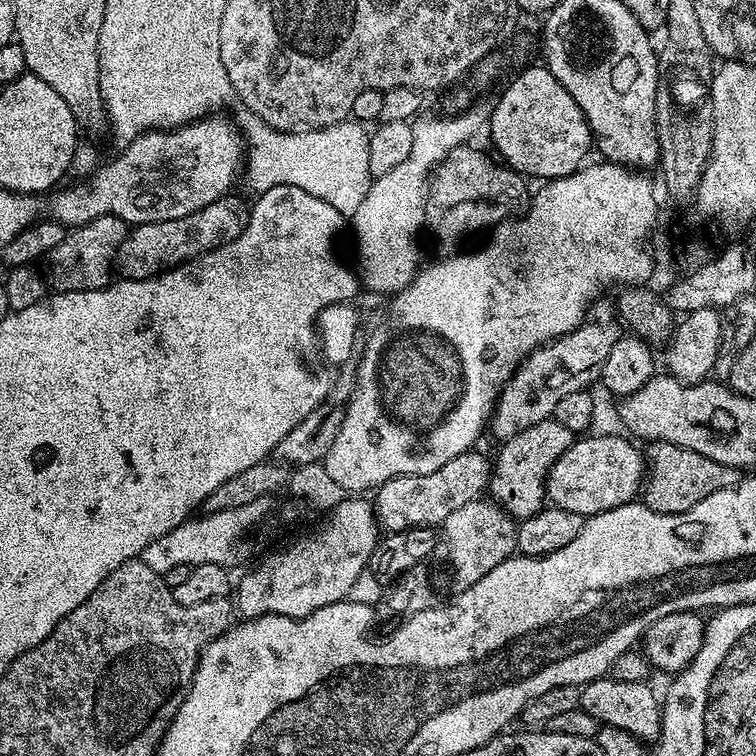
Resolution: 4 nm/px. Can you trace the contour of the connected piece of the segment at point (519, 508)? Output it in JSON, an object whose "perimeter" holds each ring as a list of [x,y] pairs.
{"perimeter":[[[554,419],[538,422],[505,439],[490,468],[487,491],[491,499],[517,522],[530,518],[530,514],[538,514],[546,504],[547,474],[556,459],[572,445],[573,439],[574,433],[566,430],[566,426],[558,426]]]}

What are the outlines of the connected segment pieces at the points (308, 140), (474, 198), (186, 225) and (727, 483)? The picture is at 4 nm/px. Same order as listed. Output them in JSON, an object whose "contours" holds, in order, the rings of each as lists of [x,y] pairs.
{"contours":[[[[245,111],[243,115],[238,120],[246,145],[242,180],[248,183],[252,194],[265,192],[274,186],[298,186],[298,190],[306,190],[306,194],[314,194],[314,198],[330,202],[341,216],[351,217],[374,179],[370,170],[370,132],[363,123],[349,118],[329,128],[279,132],[252,112]]],[[[463,146],[453,149],[440,164],[433,168],[430,183],[427,185],[427,200],[425,202],[425,218],[427,231],[432,231],[436,244],[441,248],[441,253],[452,254],[461,247],[460,244],[467,236],[475,232],[491,229],[493,226],[504,223],[513,214],[520,214],[527,209],[530,203],[530,188],[526,185],[525,177],[519,172],[513,172],[503,163],[483,156],[476,146]]],[[[229,194],[210,202],[210,206],[202,206],[202,210],[194,214],[186,214],[186,218],[137,224],[129,231],[122,246],[118,246],[114,261],[115,271],[125,280],[145,280],[151,276],[159,276],[169,268],[185,264],[187,260],[201,256],[211,248],[217,248],[238,238],[238,234],[242,234],[246,226],[249,215],[249,205],[243,204],[236,194]]],[[[653,440],[646,448],[646,479],[642,485],[642,500],[656,512],[678,514],[690,510],[690,506],[698,506],[698,502],[714,494],[714,490],[736,487],[741,479],[739,468],[722,466],[722,462],[706,458],[706,454],[698,454],[670,442]]]]}

